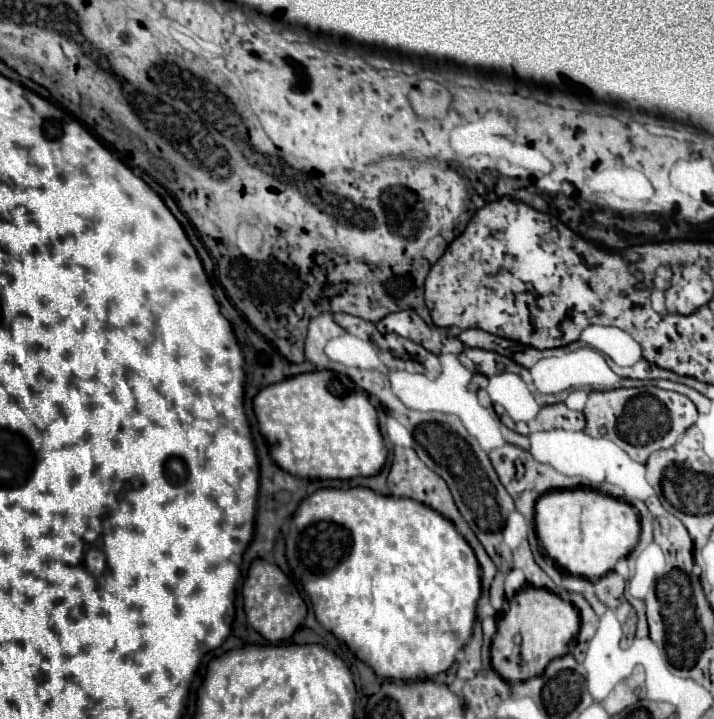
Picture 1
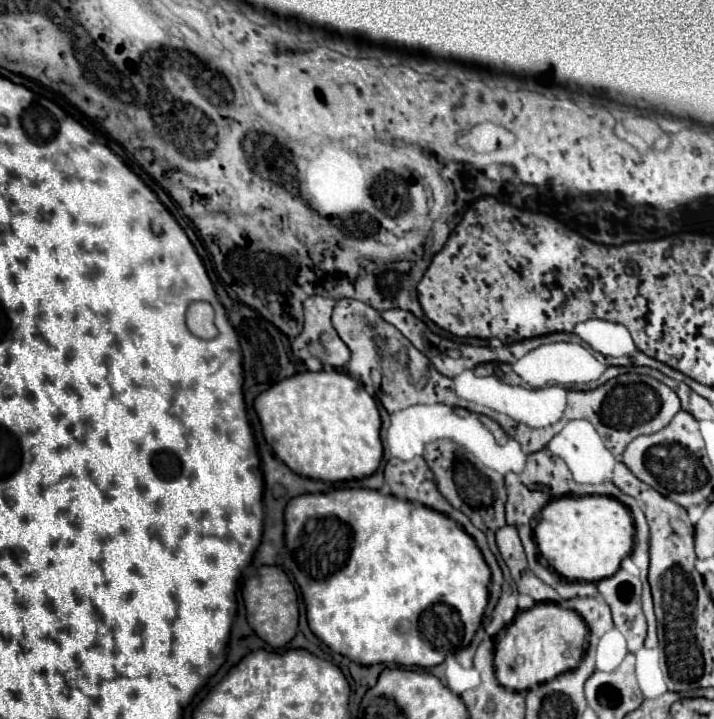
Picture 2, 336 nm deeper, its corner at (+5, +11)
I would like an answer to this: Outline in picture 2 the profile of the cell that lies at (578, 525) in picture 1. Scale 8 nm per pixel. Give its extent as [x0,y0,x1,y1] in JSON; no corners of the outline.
[535,496,635,582]

